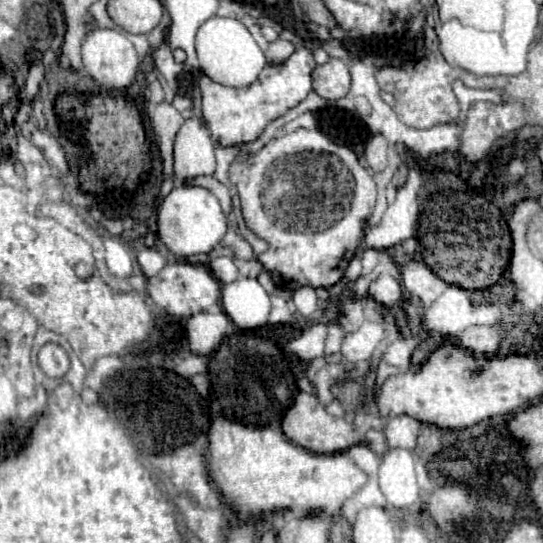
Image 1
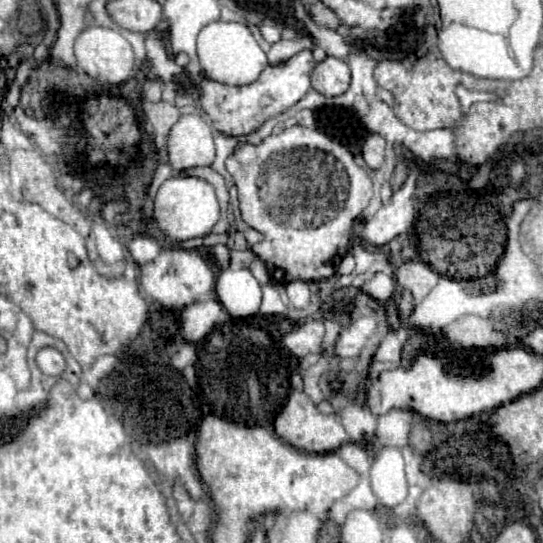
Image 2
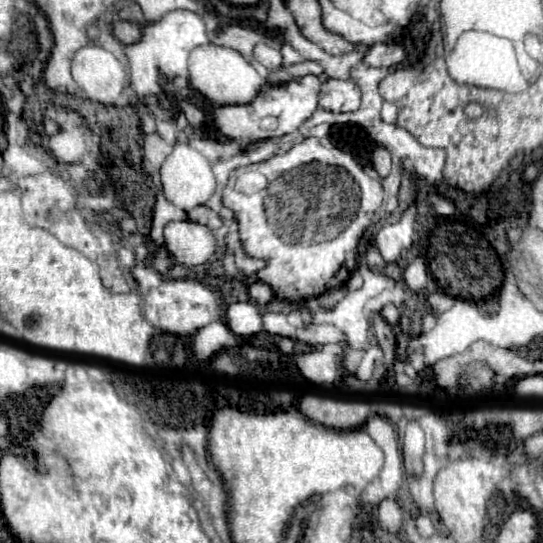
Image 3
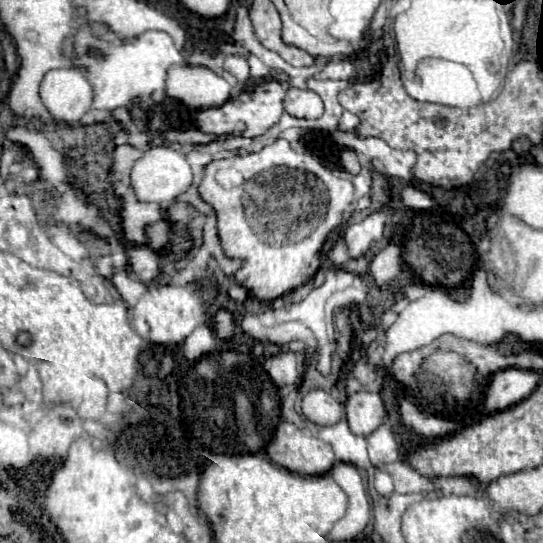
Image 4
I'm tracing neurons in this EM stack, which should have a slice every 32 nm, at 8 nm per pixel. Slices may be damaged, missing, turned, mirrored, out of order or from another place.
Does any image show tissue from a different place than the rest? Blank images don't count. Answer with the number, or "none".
none

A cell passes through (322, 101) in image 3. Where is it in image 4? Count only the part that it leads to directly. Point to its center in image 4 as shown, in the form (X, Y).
(301, 103)

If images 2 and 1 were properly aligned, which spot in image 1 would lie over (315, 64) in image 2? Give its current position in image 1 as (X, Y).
(315, 65)

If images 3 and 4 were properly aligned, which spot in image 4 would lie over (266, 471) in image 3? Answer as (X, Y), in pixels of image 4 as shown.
(251, 518)

